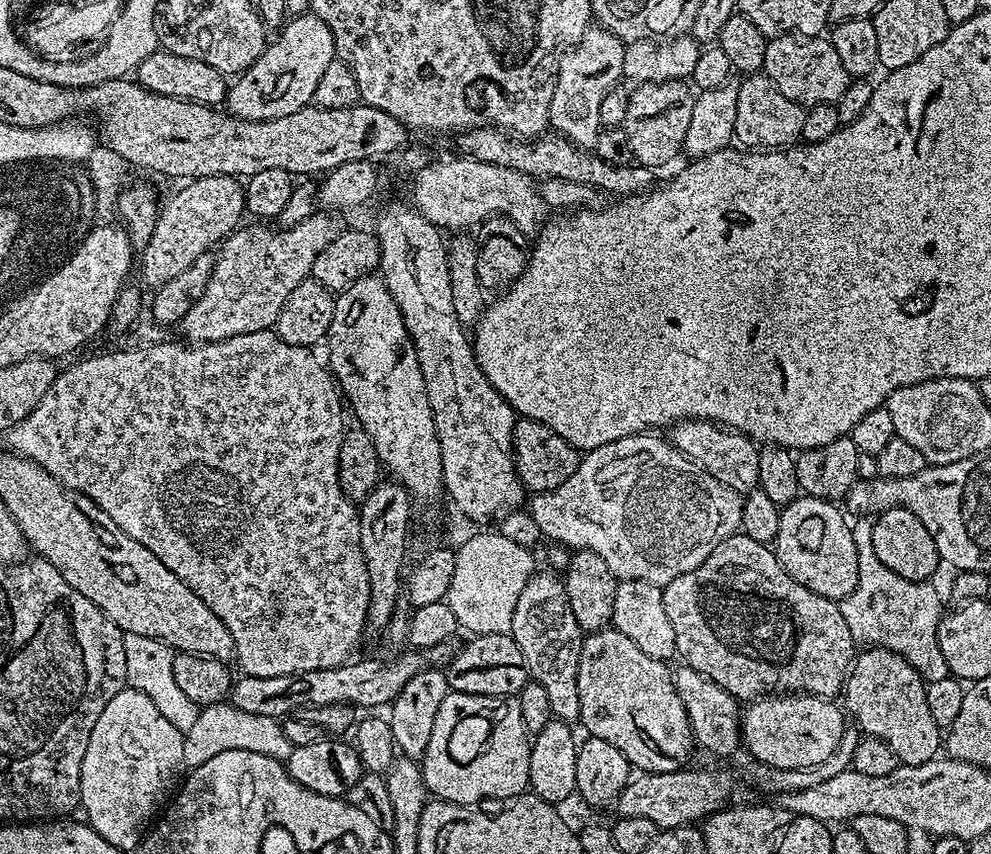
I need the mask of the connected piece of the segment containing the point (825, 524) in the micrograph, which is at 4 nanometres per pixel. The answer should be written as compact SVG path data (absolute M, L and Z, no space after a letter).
M803 494L797 496L794 502L780 509L774 551L790 578L822 598L839 602L858 586L859 568L849 521L844 521L845 513L836 508L839 507L831 500Z

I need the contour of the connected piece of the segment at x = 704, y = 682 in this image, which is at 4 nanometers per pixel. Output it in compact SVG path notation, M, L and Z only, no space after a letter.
M687 666L675 669L672 681L678 690L678 698L682 698L682 706L686 706L695 743L699 747L701 744L706 751L713 752L716 756L732 756L736 751L741 751L742 708L736 697L722 690L718 682L710 682L710 678Z

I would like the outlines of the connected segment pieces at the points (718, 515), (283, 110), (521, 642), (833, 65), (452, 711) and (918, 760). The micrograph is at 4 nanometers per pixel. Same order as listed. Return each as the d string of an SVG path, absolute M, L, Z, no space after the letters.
M659 435L627 436L626 438L618 438L618 442L606 442L606 446L587 449L583 453L578 470L574 472L574 478L568 478L562 486L549 492L535 493L531 497L530 511L534 522L538 522L541 537L548 539L549 536L554 543L565 544L566 547L572 548L571 550L576 552L598 554L598 558L603 558L606 566L610 566L610 570L616 576L617 581L641 580L663 586L674 582L674 578L678 578L682 574L690 574L690 570L702 566L702 562L706 562L706 558L710 558L714 546L722 543L727 536L737 535L738 529L741 527L740 519L742 518L744 501L741 493L722 486L722 482L718 482L718 478L710 478L710 474L706 474L706 470L702 470L693 460L683 456L671 442L667 439L659 440L656 436Z
M311 10L302 16L291 17L279 29L276 41L265 47L263 54L245 72L239 73L231 81L228 95L226 97L226 108L231 115L240 120L273 120L274 118L286 118L290 114L298 114L298 110L309 107L314 98L314 90L318 81L322 79L322 73L330 62L336 59L336 47L334 46L334 34L330 34L330 26L322 22Z
M543 570L532 573L518 598L518 606L514 606L510 635L518 650L522 650L529 677L546 686L553 717L569 722L579 721L578 662L582 629L574 618L574 610L570 610L564 581L559 575L556 577L554 573Z
M789 34L771 37L766 46L766 62L762 72L771 78L778 90L782 90L782 94L786 94L786 98L803 104L805 109L815 104L835 104L842 94L846 94L850 83L846 66L842 66L831 39L823 35Z
M449 691L446 702L442 702L442 706L438 709L438 718L434 718L434 731L430 734L430 746L426 746L426 754L422 761L424 784L435 799L449 800L452 804L476 806L479 805L479 800L504 800L500 802L508 802L529 791L531 749L530 733L528 727L522 722L519 699L510 696L483 696L482 694L462 694L461 692Z
M868 646L863 651L853 659L847 678L849 685L856 684L852 704L856 707L859 731L886 742L901 765L922 766L922 762L937 759L942 752L942 729L935 724L926 704L923 677L905 657L888 649Z

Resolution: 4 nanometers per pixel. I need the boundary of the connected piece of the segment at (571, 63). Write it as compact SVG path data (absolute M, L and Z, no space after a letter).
M599 26L589 27L575 48L560 57L558 82L554 86L554 98L550 98L548 123L553 133L565 136L579 148L595 149L600 133L602 98L621 83L624 74L625 41Z

